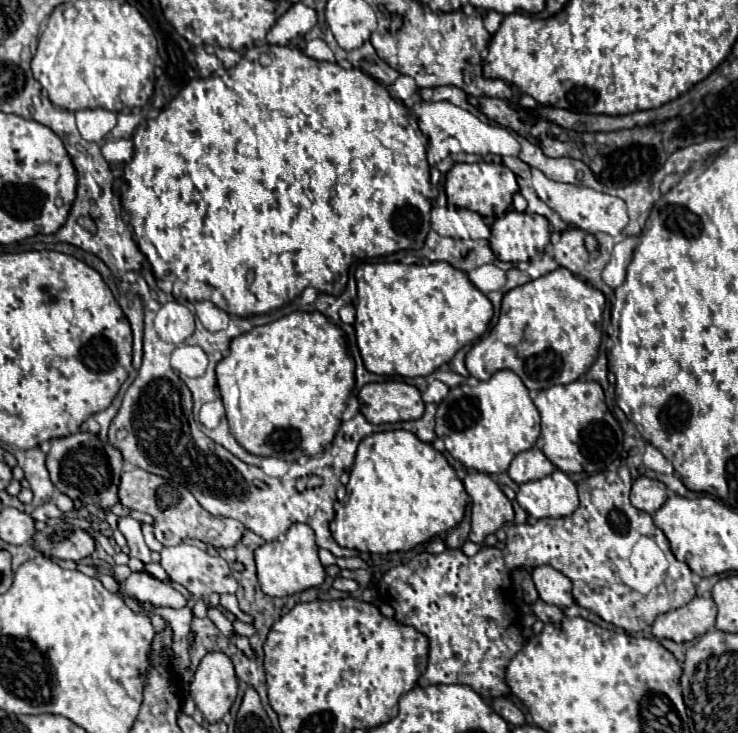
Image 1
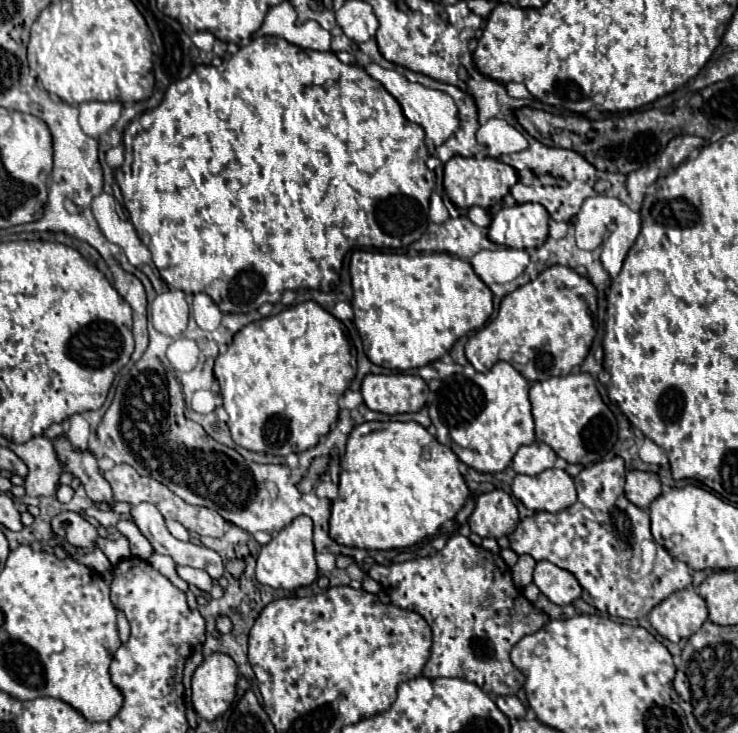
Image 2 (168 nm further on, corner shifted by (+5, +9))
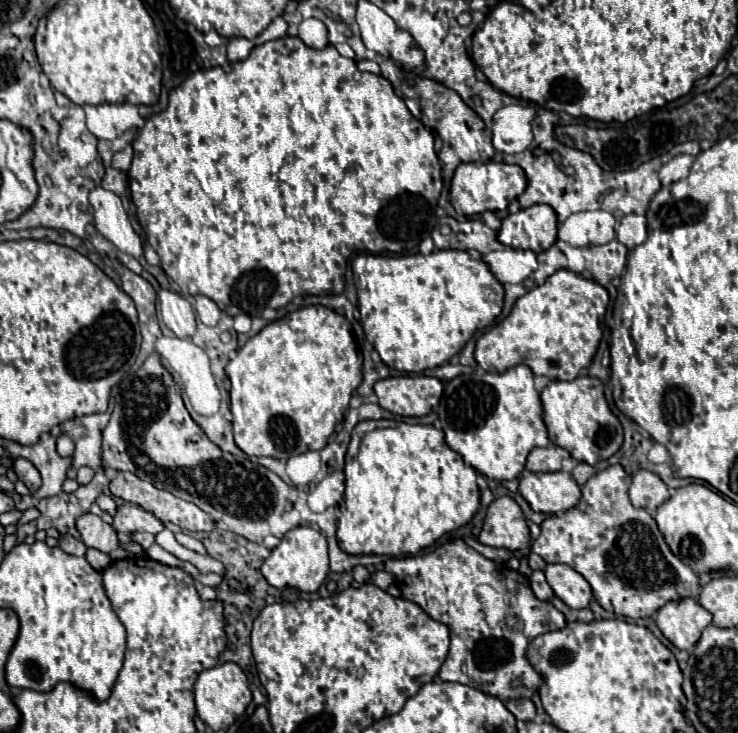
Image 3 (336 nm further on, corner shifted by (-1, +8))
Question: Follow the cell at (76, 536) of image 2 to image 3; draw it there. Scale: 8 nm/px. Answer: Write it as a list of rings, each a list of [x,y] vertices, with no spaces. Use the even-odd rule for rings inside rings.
[[[83,514],[77,520],[77,530],[81,532],[81,540],[85,542],[85,546],[97,548],[103,554],[111,556],[113,560],[123,560],[123,558],[131,556],[127,550],[123,550],[119,546],[115,528],[111,524],[107,524],[107,522],[103,522],[95,514]]]

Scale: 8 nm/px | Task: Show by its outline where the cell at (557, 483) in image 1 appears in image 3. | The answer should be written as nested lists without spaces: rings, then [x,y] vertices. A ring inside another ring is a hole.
[[[525,472],[519,482],[519,494],[529,502],[533,512],[543,512],[543,514],[557,514],[565,512],[569,508],[575,508],[581,498],[581,488],[573,480],[569,472]]]

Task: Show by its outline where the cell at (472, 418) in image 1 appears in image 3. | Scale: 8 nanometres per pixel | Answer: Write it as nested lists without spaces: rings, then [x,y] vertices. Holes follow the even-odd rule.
[[[515,366],[501,374],[457,376],[445,382],[445,392],[437,406],[445,442],[459,452],[467,466],[491,480],[513,480],[523,468],[527,454],[537,446],[549,446],[543,422],[543,406],[533,386],[529,366]]]

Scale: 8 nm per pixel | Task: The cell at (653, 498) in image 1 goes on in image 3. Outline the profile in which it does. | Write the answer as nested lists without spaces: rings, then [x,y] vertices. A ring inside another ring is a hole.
[[[639,470],[633,476],[629,498],[635,508],[645,508],[649,514],[655,514],[657,506],[661,506],[669,498],[669,490],[657,474],[649,470]]]

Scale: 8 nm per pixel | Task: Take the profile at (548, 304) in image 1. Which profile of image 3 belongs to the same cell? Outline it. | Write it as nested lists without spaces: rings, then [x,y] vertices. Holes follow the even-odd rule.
[[[557,270],[543,286],[521,296],[517,308],[513,306],[501,324],[477,340],[475,360],[487,372],[505,372],[511,366],[527,364],[537,376],[571,380],[583,368],[589,368],[597,352],[601,340],[599,317],[603,319],[608,302],[607,290],[595,280],[585,280],[581,274],[569,270]]]

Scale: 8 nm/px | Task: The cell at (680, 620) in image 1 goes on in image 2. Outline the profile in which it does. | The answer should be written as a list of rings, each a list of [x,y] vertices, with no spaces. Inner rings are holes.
[[[693,589],[673,593],[649,613],[649,623],[653,625],[653,629],[673,643],[693,635],[705,621],[707,603]]]

